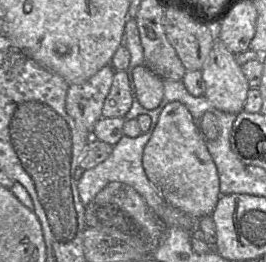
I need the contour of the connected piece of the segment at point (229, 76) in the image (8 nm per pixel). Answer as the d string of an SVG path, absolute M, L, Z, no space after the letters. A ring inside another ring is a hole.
M216 40L201 72L205 98L217 109L237 115L244 109L250 87L235 57Z

